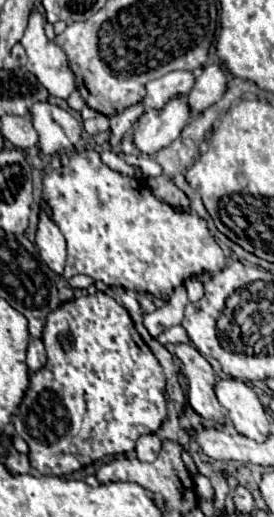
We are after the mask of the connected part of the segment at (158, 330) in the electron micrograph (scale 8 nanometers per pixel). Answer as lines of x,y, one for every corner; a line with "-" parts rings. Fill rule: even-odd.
180,286
174,290
163,308
159,308
159,310
155,310
151,314
145,314
143,324
149,330
149,334
153,338
157,338
167,328
171,328
175,324
181,324
185,304
187,304
187,291
184,286

